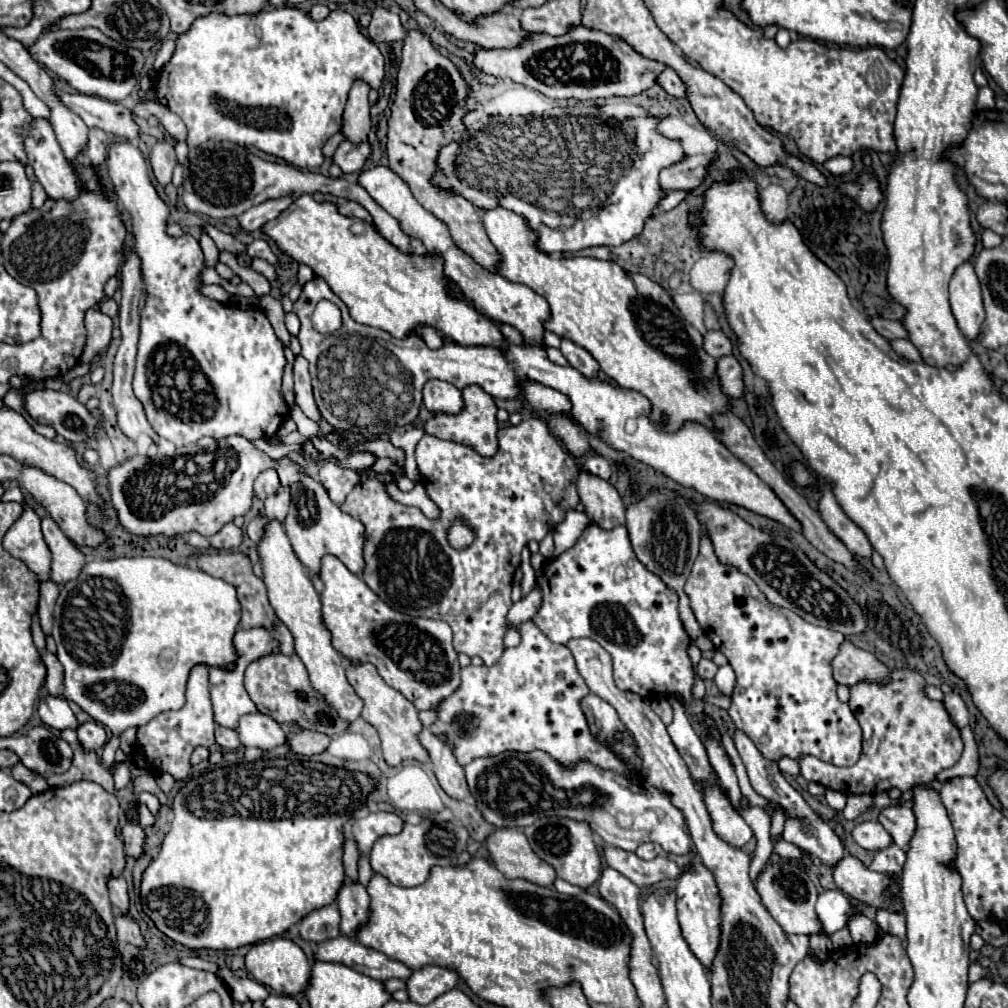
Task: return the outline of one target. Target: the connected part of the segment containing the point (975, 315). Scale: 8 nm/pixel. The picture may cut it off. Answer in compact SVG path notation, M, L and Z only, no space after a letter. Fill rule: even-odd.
M972 262L962 264L952 276L950 306L964 338L976 340L980 334L980 326L984 322L984 306L982 306L980 282L976 280Z

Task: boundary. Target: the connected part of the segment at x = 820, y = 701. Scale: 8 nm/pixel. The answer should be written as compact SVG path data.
M706 528L702 530L700 554L686 580L684 592L690 598L690 606L700 628L712 640L714 648L728 658L736 672L732 706L728 710L730 718L736 728L756 744L764 758L780 760L782 756L788 756L796 760L796 756L812 754L834 766L856 764L862 752L862 730L848 704L838 700L836 680L832 678L830 666L832 656L836 656L836 648L844 642L844 634L824 626L814 626L782 606L772 606L752 578L716 558Z

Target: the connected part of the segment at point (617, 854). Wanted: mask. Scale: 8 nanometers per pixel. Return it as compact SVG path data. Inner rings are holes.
M606 848L604 850L608 866L630 878L638 888L648 888L662 880L674 880L680 874L676 862L668 858L654 858L654 860L640 860L632 852L624 852L620 848Z

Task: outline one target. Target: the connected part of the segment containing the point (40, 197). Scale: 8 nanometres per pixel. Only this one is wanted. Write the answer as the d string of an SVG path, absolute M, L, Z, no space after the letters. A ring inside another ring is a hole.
M26 164L26 172L28 172L30 180L32 180L32 208L40 208L40 204L44 204L44 200L48 196L44 192L44 188L40 188L40 184L36 184L36 178L32 176L32 168L28 168L28 164Z

